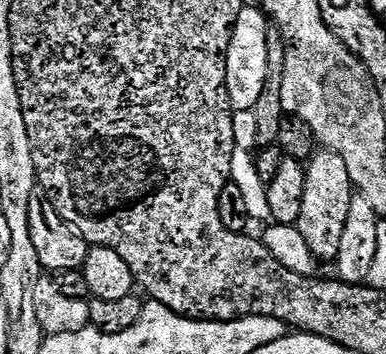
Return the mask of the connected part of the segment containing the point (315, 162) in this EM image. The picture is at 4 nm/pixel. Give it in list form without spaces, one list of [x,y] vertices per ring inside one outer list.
[[[318,151],[309,158],[305,165],[303,208],[299,210],[296,227],[299,235],[303,235],[303,243],[307,243],[311,255],[318,262],[336,262],[342,243],[343,227],[346,226],[354,196],[351,175],[347,175],[347,166],[343,164],[343,159],[339,159],[339,155]]]

